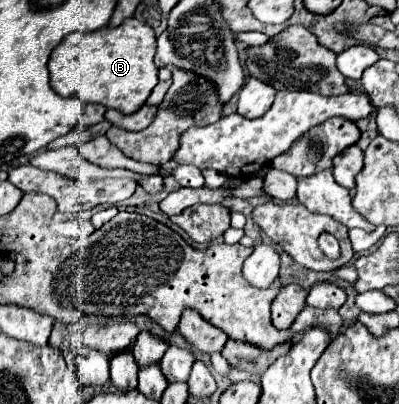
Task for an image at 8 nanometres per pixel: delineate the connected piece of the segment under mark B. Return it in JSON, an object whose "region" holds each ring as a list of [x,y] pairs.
{"region":[[[136,18],[124,20],[116,28],[104,26],[96,32],[74,32],[66,36],[50,56],[50,86],[60,96],[78,96],[82,102],[94,102],[132,114],[146,102],[158,84],[154,54],[154,30]]]}

